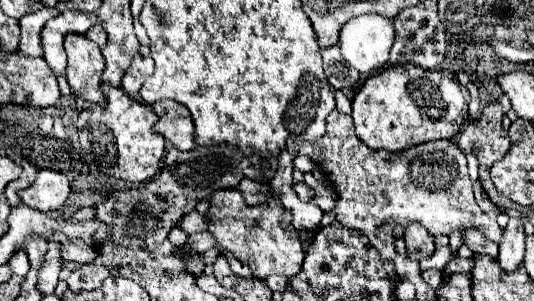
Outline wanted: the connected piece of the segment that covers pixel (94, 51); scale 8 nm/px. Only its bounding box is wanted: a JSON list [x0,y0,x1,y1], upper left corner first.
[64,34,106,104]

